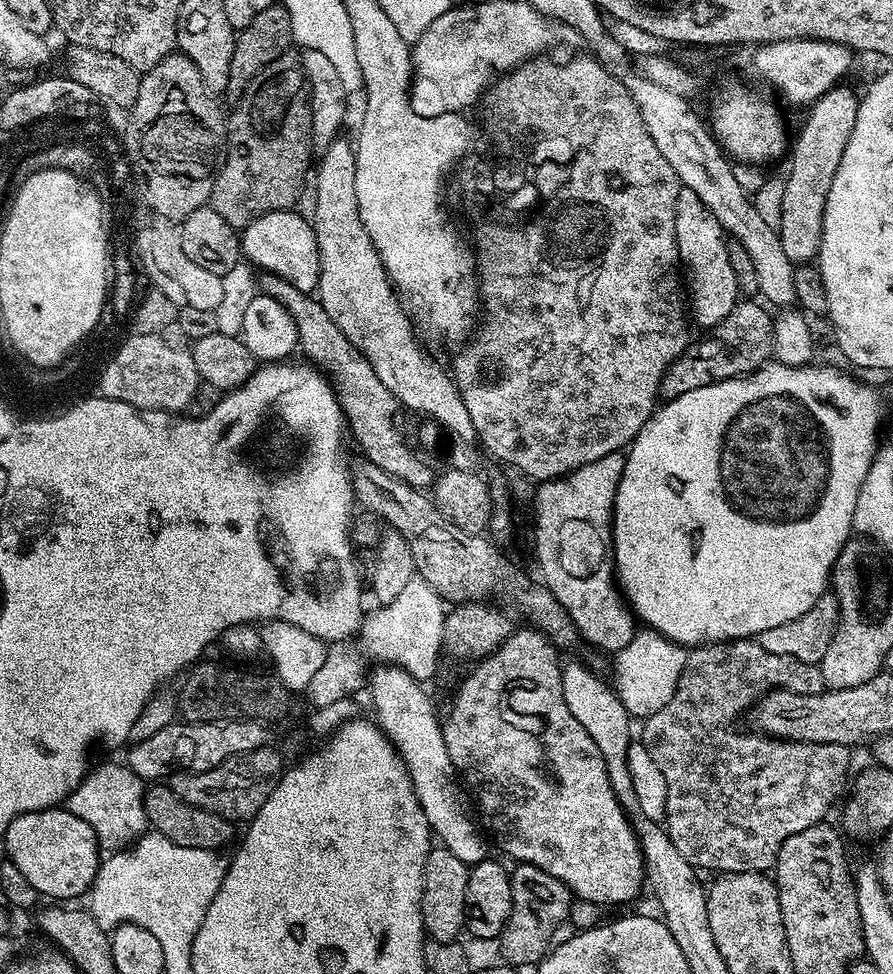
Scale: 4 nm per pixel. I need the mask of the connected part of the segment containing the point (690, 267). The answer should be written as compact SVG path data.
M681 187L678 202L674 202L674 234L678 264L686 281L686 300L690 305L691 319L694 324L696 319L700 328L715 329L738 303L735 278L727 256L729 241L718 218L702 206L702 198L698 198L694 190L686 187Z

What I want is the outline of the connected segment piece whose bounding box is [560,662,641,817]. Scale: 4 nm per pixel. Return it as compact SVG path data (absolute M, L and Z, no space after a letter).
M576 662L565 663L560 677L562 678L563 701L602 753L608 766L607 774L611 788L620 788L620 792L617 792L615 797L624 796L624 800L619 802L619 805L629 817L640 813L641 806L634 791L634 784L630 780L630 770L627 764L628 750L632 743L632 737L630 737L632 720L624 704L619 700L619 695L609 685L607 687L592 671L584 670L583 666Z

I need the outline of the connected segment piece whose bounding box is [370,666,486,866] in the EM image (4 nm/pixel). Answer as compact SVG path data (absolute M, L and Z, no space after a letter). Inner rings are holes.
M380 666L377 667L378 670L373 676L370 676L370 682L372 678L372 708L376 711L376 716L374 715L375 723L379 724L380 731L384 733L385 736L388 737L388 741L396 747L396 753L400 756L400 761L404 763L406 766L406 770L408 771L408 777L410 778L410 782L414 786L414 794L418 798L418 802L422 806L422 814L426 814L426 822L428 823L428 827L432 829L432 835L435 837L437 841L444 847L446 850L450 850L450 854L454 854L454 858L462 858L462 862L469 866L477 864L478 861L485 859L486 852L484 852L484 840L482 837L476 833L476 824L472 821L472 816L470 813L464 809L464 800L460 797L460 788L461 785L458 783L458 773L456 771L456 767L452 764L452 759L450 758L450 754L446 750L446 742L444 741L444 730L441 726L441 723L436 718L436 710L432 706L432 700L427 696L426 693L423 692L421 681L414 679L410 673L405 672L404 670L395 667L395 666ZM408 744L412 748L416 748L416 753L412 753L410 749L408 749Z

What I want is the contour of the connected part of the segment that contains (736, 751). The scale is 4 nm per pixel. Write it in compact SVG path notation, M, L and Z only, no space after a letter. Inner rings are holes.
M756 638L702 644L687 653L682 678L678 678L678 686L662 710L643 721L639 743L650 750L650 758L666 778L666 831L682 858L697 870L709 868L712 874L723 874L775 869L782 842L798 830L821 823L848 780L849 745L796 744L732 729L732 719L743 708L751 709L760 697L777 688L818 694L826 685L817 665L764 650Z

